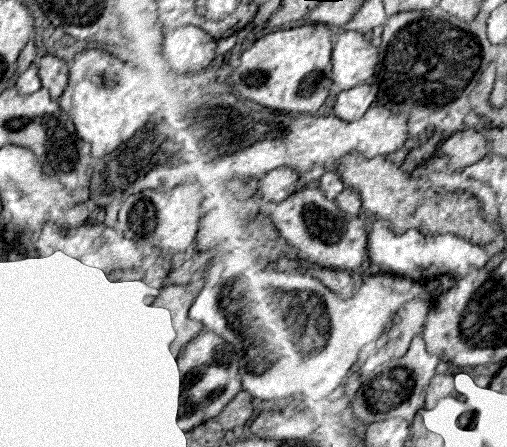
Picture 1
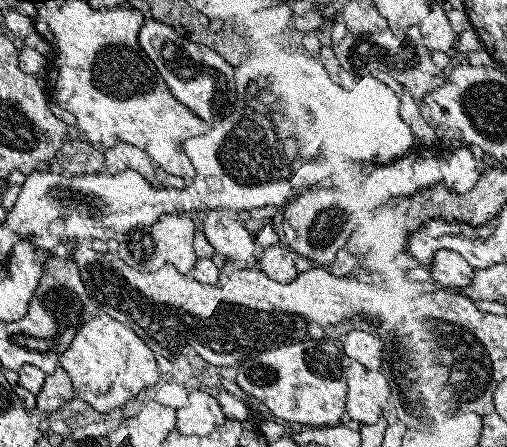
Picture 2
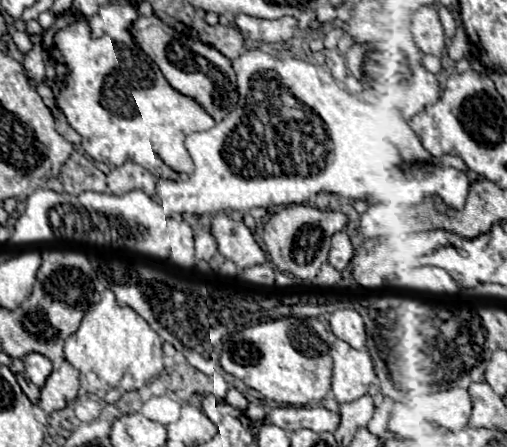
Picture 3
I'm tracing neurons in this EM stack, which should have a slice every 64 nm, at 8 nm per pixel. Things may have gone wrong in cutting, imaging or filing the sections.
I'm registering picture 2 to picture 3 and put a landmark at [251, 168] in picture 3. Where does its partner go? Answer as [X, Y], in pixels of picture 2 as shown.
[251, 172]

